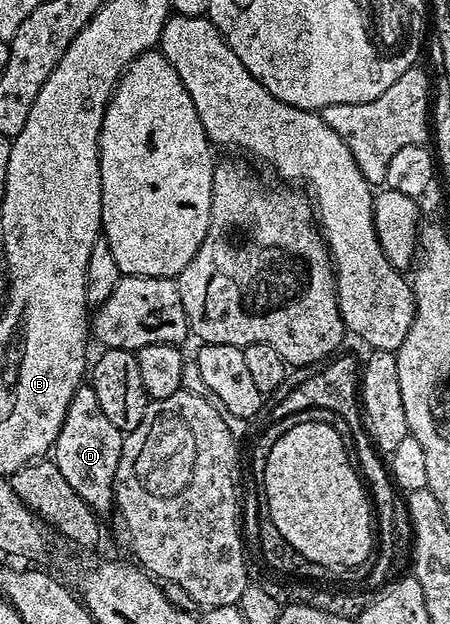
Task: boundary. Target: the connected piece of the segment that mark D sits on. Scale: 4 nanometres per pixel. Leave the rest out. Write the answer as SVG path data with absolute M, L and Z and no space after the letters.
M90 384L80 385L69 403L65 423L55 440L53 460L61 475L65 475L69 487L85 499L96 515L104 515L110 509L112 512L115 505L115 476L117 463L121 463L124 436L120 429L109 423L105 411L101 411L101 403L97 403L97 395L93 395Z

